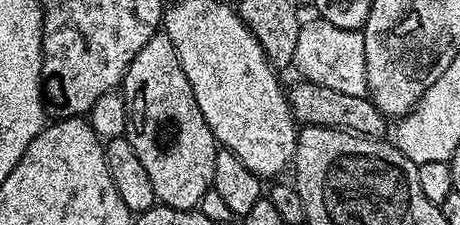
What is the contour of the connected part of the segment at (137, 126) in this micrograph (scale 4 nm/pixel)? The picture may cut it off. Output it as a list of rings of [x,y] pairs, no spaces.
[[[157,32],[148,41],[146,48],[134,56],[122,83],[122,93],[128,104],[126,136],[134,152],[138,152],[138,160],[142,160],[150,176],[150,184],[154,184],[157,199],[170,208],[197,209],[202,196],[212,189],[218,143],[210,132],[210,124],[206,124],[206,120],[202,120],[202,112],[198,112],[198,100],[194,100],[190,80],[186,80],[186,72],[182,72],[182,64],[178,64],[178,54],[174,52],[167,34]]]

